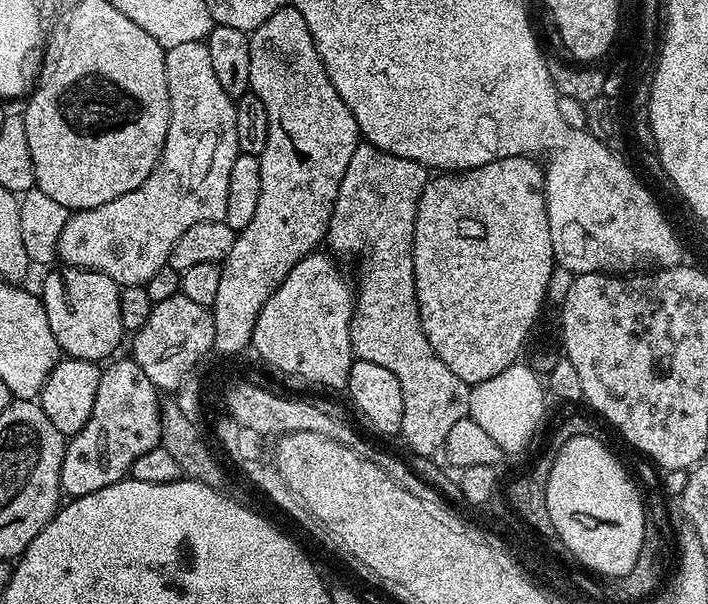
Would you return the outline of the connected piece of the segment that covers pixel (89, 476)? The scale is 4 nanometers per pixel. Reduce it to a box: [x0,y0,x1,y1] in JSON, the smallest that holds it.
[60,360,162,497]

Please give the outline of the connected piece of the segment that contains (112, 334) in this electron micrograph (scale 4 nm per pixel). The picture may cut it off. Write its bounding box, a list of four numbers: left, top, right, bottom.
[42,266,126,361]

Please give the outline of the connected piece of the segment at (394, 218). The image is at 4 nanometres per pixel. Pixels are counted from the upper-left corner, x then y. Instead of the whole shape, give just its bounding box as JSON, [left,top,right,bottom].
[326,142,472,457]

